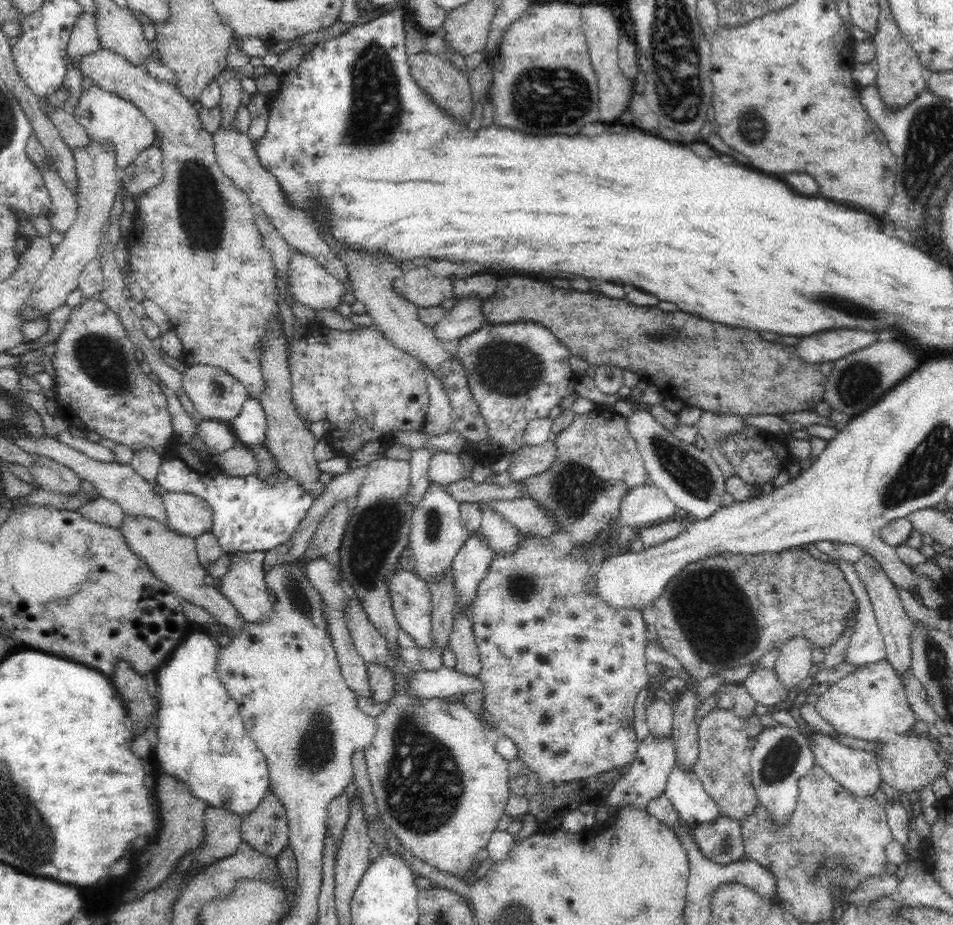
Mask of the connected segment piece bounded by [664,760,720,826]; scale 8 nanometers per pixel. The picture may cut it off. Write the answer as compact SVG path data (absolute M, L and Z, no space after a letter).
M677 760L670 768L664 793L678 811L680 820L690 826L712 822L720 813L716 801L705 791L696 773L682 768Z

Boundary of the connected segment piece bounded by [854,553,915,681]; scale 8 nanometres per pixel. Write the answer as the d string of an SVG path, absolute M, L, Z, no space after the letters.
M866 553L854 564L854 567L860 580L864 583L864 587L866 587L868 598L875 612L877 625L879 626L879 631L885 644L885 659L890 663L894 671L896 671L896 675L900 677L900 681L903 681L903 678L912 671L913 656L911 638L915 625L908 615L906 615L906 611L904 611L898 593L894 589L894 583L885 573L885 570L882 569L882 566L872 556Z

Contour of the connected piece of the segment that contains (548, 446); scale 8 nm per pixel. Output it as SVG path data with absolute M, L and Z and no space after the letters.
M550 440L544 446L522 446L514 452L514 462L509 468L512 482L524 481L532 476L543 474L552 467L558 458L558 451L554 440Z

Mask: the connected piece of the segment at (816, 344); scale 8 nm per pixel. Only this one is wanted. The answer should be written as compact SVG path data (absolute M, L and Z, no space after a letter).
M830 330L804 338L798 344L798 356L808 363L837 361L847 354L869 347L878 341L876 332L866 330Z

